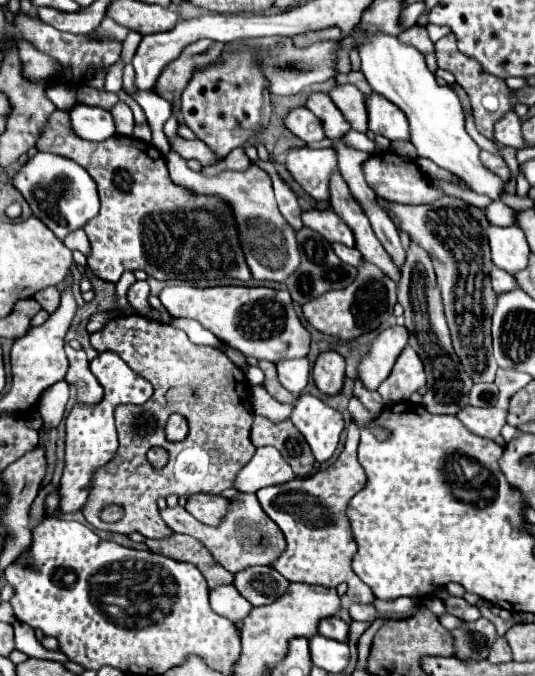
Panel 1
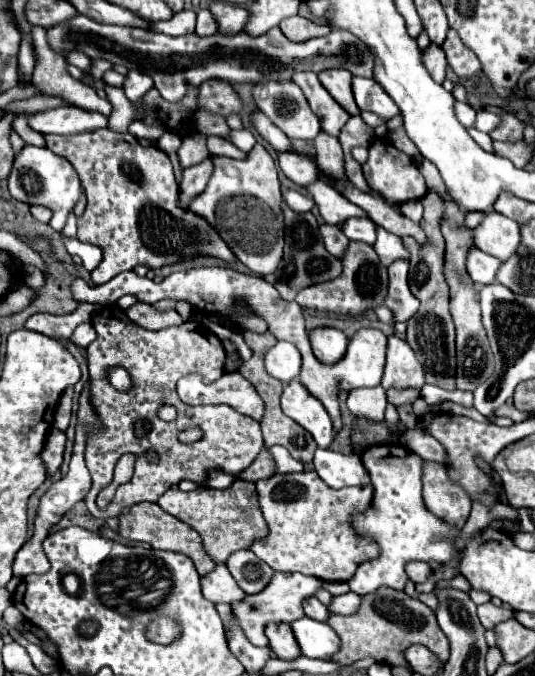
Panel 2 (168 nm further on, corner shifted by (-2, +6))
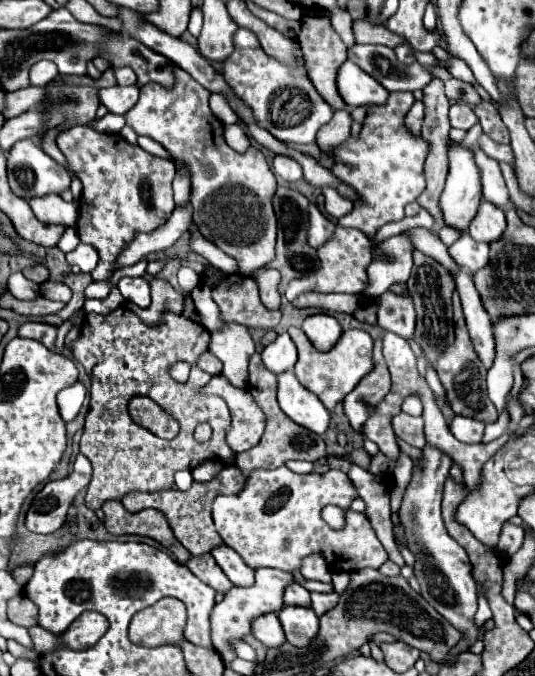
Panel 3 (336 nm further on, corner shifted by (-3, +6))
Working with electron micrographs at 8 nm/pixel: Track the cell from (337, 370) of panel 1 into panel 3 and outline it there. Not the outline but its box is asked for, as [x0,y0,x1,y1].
[302,313,342,351]

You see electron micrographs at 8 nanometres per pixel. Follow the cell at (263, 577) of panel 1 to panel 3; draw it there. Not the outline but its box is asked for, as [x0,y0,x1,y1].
[210,545,254,587]

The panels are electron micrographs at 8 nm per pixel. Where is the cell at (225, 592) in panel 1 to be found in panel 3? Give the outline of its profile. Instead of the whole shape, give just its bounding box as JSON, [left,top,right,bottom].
[186,553,232,593]

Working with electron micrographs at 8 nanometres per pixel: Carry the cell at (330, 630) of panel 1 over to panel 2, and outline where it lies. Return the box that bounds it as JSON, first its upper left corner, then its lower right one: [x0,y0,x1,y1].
[303,597,331,621]

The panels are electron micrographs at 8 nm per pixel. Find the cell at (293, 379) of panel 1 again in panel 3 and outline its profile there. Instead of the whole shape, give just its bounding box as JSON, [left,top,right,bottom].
[262,333,296,373]

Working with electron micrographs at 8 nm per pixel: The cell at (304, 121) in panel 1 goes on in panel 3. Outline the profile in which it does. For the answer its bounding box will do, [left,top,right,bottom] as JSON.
[222,29,334,143]

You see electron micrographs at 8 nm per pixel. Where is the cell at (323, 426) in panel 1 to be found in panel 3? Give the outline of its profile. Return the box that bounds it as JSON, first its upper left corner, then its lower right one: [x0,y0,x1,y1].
[278,371,330,435]

